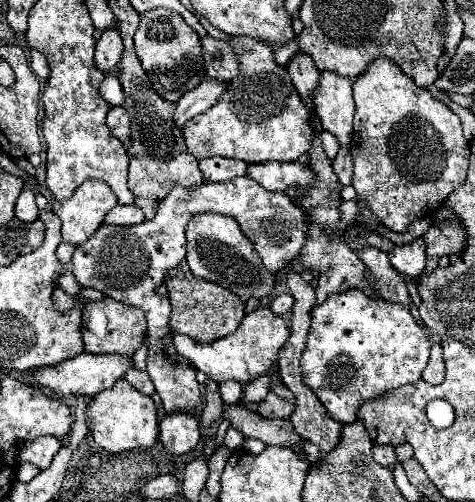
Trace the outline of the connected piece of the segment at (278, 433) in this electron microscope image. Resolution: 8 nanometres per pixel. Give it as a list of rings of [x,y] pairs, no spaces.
[[[241,403],[225,405],[225,415],[231,421],[231,427],[239,429],[245,437],[261,439],[265,445],[281,445],[293,449],[297,455],[307,459],[303,445],[305,439],[299,437],[289,419],[265,419],[255,411],[249,411]]]

